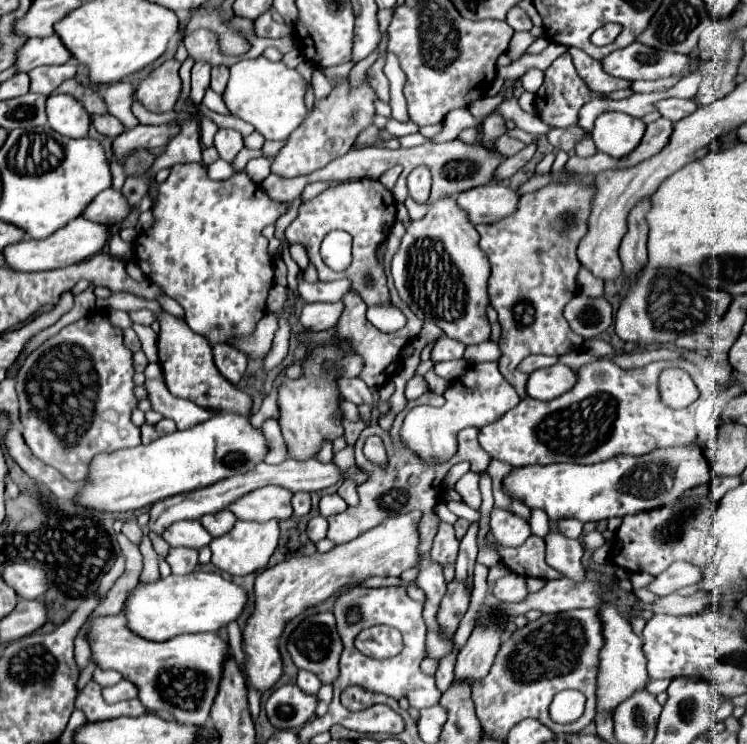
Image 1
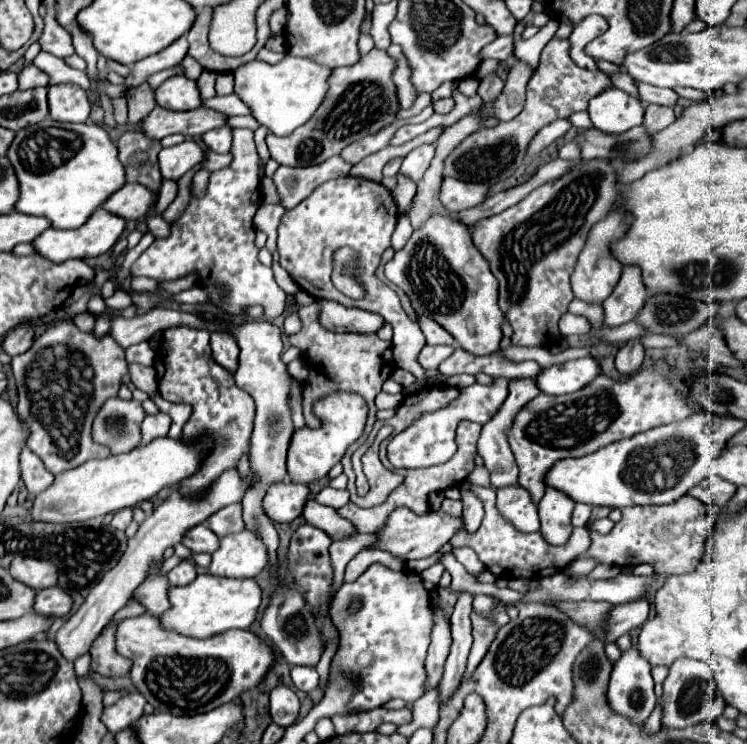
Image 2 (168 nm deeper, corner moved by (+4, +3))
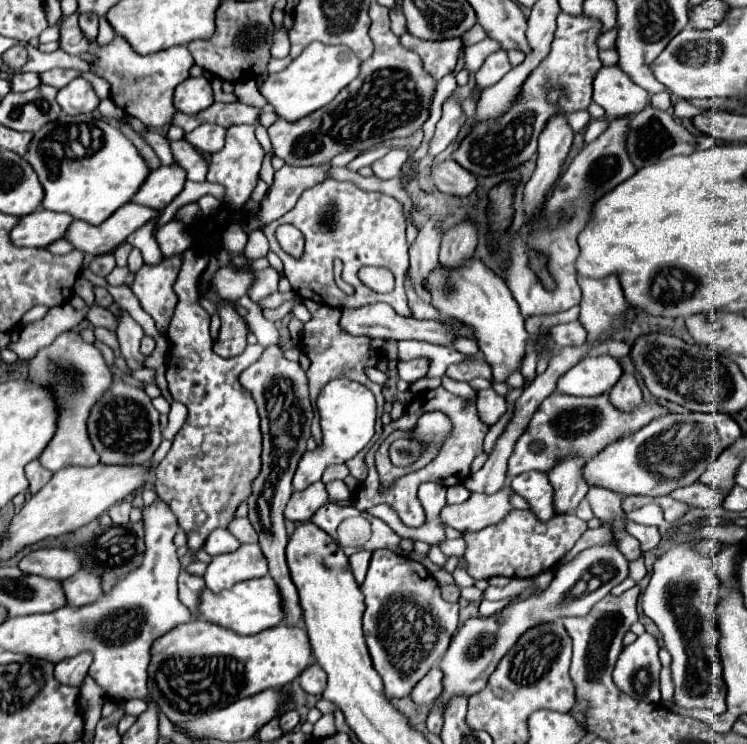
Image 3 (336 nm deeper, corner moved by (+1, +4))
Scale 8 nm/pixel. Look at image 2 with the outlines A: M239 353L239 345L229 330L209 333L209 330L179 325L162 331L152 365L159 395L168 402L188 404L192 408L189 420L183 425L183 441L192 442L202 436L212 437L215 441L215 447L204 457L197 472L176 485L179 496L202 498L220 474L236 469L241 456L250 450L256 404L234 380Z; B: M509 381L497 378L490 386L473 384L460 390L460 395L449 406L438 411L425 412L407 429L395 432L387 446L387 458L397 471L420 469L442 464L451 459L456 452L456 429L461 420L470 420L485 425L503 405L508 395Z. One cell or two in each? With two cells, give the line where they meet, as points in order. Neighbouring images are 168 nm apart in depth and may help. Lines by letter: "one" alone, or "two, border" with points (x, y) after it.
A: two, border (210, 333), (209, 347), (211, 356), (220, 365), (233, 373)
B: one

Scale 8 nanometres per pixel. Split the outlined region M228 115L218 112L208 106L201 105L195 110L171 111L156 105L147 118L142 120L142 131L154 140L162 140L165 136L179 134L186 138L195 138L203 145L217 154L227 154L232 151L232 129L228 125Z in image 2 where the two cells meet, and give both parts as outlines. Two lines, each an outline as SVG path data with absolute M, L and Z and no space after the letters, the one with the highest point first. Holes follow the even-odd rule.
M156 105L142 120L142 131L158 141L172 134L198 139L209 130L228 125L228 119L225 113L205 105L187 111L171 111Z
M229 125L221 126L214 130L209 130L198 138L203 148L208 148L217 154L227 154L232 151L232 129Z

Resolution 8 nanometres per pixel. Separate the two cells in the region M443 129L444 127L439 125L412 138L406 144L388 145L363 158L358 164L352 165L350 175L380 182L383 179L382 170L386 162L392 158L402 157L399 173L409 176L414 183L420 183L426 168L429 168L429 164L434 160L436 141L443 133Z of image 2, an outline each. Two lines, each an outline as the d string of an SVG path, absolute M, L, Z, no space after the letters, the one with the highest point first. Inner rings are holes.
M439 125L427 130L424 134L420 134L420 136L412 138L406 144L388 145L386 148L367 156L367 158L363 158L358 164L352 165L350 175L380 182L383 179L382 170L386 162L389 162L392 158L404 158L418 146L436 142L443 133L443 129L444 127Z
M436 142L423 144L412 150L410 154L404 156L399 173L409 176L414 183L420 183L426 168L434 160L436 154Z

